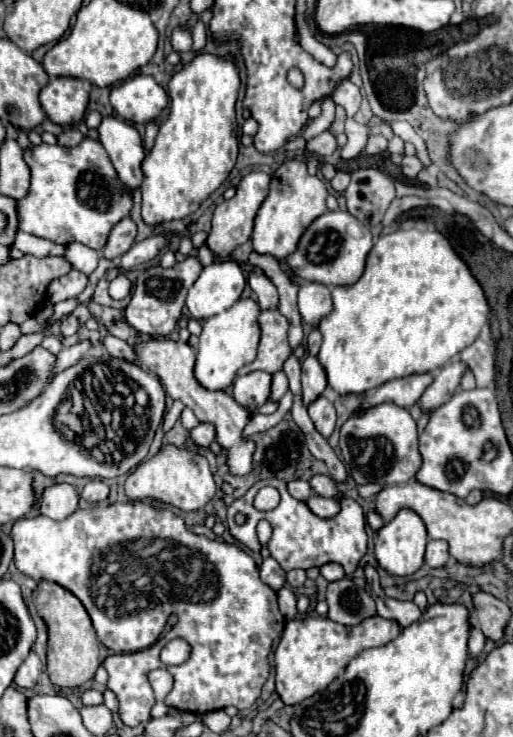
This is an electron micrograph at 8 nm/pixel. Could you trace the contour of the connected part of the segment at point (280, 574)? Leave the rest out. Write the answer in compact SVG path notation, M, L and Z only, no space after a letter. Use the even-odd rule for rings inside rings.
M267 557L261 565L261 581L269 585L273 591L279 591L285 585L285 571L273 557Z

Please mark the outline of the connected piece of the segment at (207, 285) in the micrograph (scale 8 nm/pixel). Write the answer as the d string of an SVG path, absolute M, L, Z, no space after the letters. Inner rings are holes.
M235 261L211 263L201 269L199 279L193 283L187 295L189 313L205 321L211 315L231 309L245 289L245 277Z

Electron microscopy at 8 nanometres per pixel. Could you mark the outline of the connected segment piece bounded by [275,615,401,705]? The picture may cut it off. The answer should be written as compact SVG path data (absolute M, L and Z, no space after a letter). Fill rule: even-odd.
M379 615L367 617L359 625L347 627L331 621L329 617L309 617L309 619L293 619L287 621L283 637L275 651L275 681L277 693L285 705L299 705L311 695L327 689L327 685L339 677L347 665L369 647L381 647L397 637L401 631L397 621L383 619Z

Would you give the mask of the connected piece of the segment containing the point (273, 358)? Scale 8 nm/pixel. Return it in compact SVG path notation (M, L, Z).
M261 311L259 325L261 325L259 353L257 353L255 361L241 367L237 371L237 375L247 375L257 369L275 373L293 355L293 349L289 345L289 337L287 337L289 323L279 311Z

